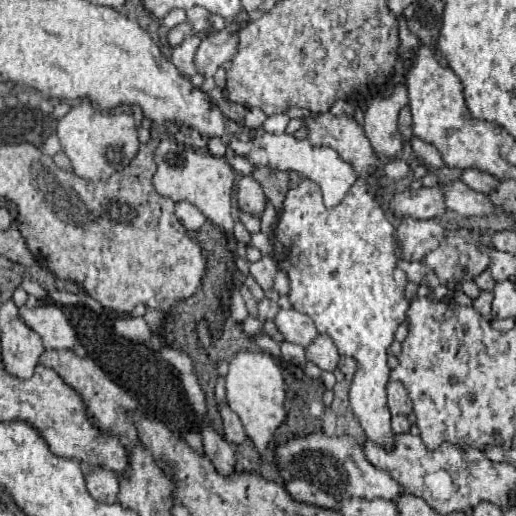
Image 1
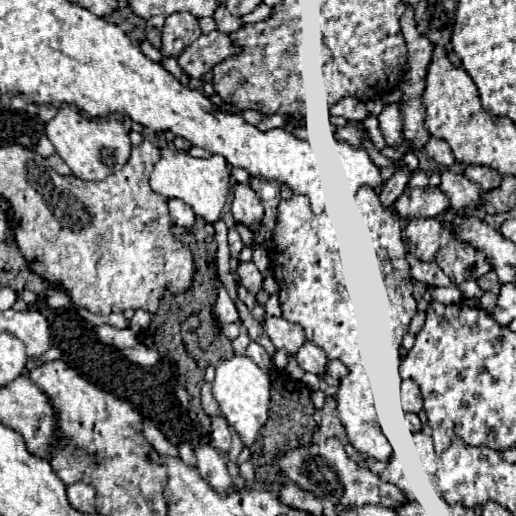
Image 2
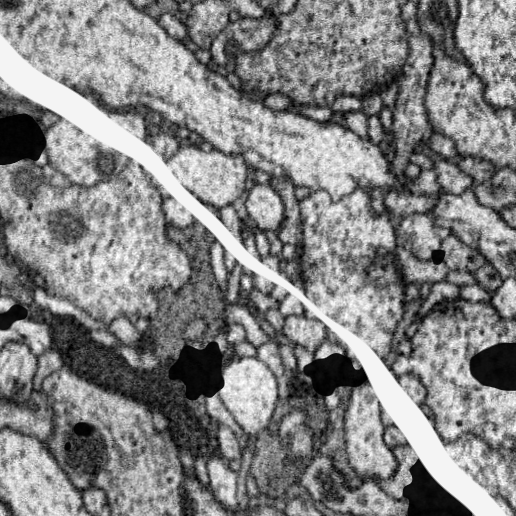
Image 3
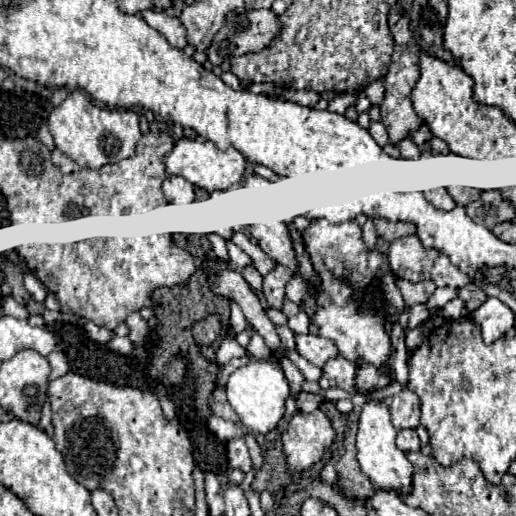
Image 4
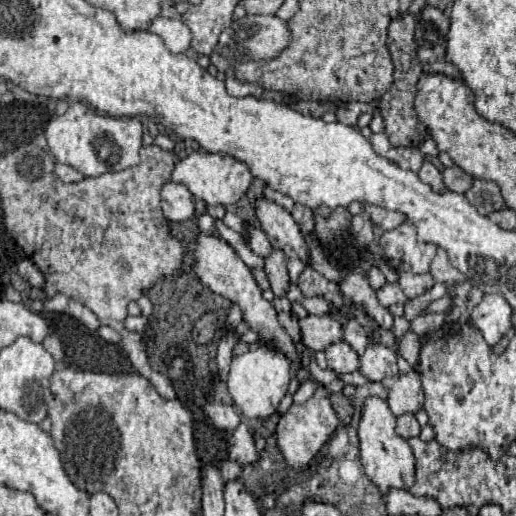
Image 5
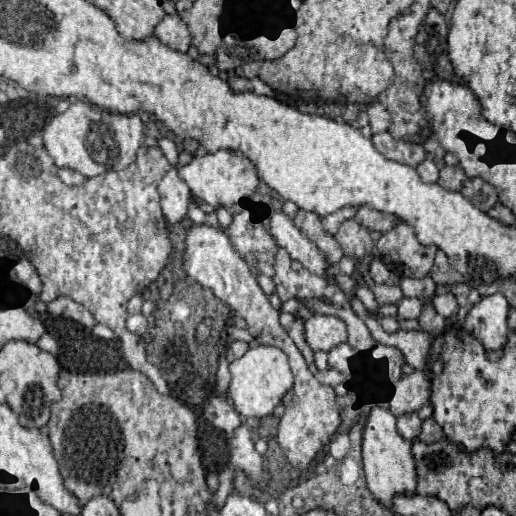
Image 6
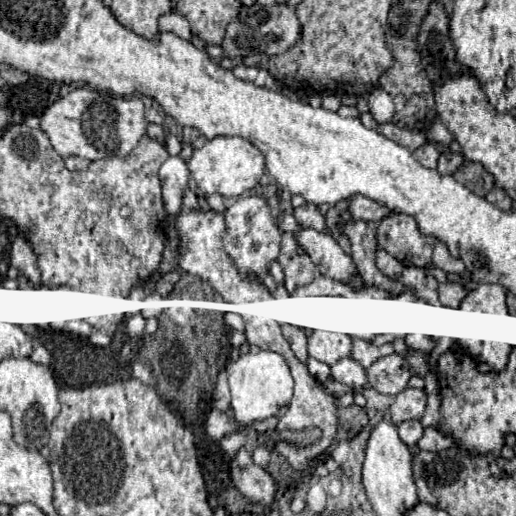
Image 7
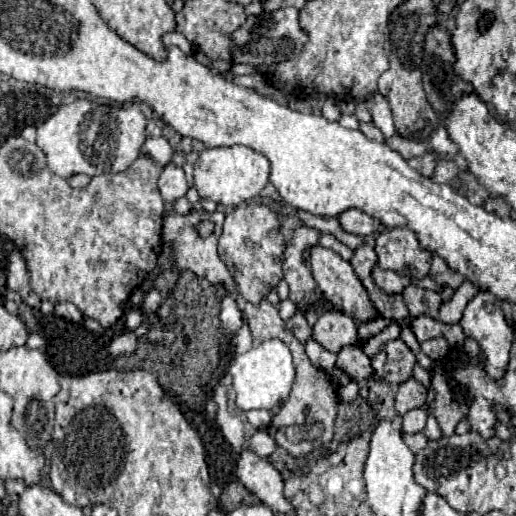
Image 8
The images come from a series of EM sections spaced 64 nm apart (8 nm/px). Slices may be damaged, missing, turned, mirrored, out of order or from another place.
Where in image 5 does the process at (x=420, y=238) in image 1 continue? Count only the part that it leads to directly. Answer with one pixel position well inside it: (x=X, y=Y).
(x=403, y=253)

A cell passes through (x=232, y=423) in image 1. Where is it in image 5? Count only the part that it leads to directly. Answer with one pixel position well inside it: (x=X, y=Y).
(x=242, y=443)

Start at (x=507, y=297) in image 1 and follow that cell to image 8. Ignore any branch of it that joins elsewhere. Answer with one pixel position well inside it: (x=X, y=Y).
(x=483, y=320)

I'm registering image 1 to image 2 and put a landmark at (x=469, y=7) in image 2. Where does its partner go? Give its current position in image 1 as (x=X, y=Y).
(x=458, y=10)

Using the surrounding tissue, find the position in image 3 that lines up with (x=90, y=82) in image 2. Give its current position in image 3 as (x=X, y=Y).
(x=115, y=69)

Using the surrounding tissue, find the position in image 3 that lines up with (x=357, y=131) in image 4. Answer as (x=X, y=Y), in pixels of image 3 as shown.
(x=367, y=137)

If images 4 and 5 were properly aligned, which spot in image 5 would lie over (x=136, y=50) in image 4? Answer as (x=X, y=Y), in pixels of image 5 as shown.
(x=137, y=58)

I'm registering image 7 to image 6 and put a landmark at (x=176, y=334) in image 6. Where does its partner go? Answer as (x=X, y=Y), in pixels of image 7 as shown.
(x=176, y=336)

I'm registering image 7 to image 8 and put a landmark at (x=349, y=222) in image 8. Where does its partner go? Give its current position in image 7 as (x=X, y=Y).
(x=350, y=209)

